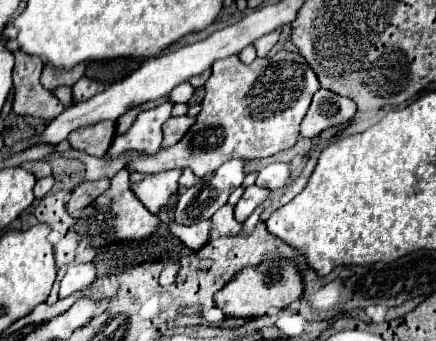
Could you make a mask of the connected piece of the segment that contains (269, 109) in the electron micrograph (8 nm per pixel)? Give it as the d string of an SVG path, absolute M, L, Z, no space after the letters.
M277 51L273 57L255 59L251 65L245 65L239 61L237 55L219 59L213 63L213 75L205 83L205 99L201 103L201 113L197 115L197 121L193 127L185 133L185 137L167 147L157 151L155 155L133 155L125 169L153 175L169 169L191 169L197 177L203 177L205 173L217 171L221 163L229 159L259 159L259 157L271 157L279 151L285 151L295 145L299 137L299 125L309 109L313 93L319 89L319 79L309 67L309 63L295 51Z

